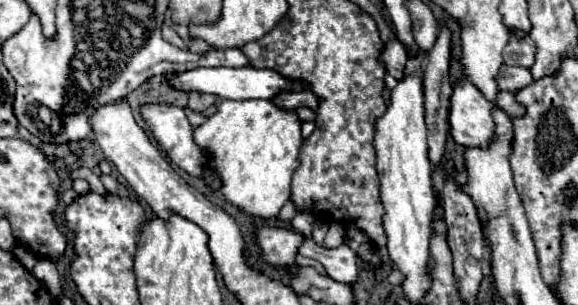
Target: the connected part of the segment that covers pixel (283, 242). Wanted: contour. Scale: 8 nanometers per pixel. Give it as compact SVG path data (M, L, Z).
M260 225L256 227L256 237L264 253L264 261L284 269L288 263L294 263L294 255L298 253L298 245L302 241L302 235L296 231Z

